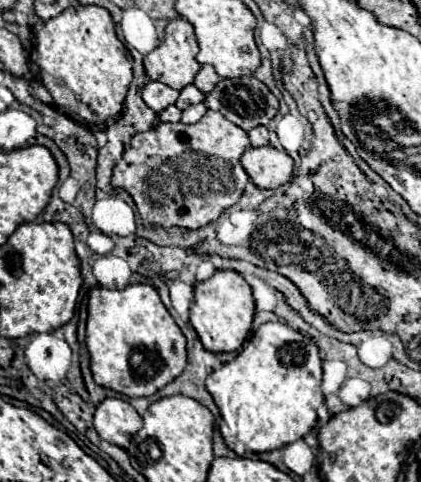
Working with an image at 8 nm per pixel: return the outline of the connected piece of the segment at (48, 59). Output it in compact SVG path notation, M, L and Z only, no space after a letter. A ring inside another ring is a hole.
M71 6L35 32L41 78L57 106L79 114L85 122L117 116L131 82L131 54L115 34L111 14L101 6Z

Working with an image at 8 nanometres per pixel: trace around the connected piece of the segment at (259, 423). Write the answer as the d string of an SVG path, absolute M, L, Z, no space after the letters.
M267 322L253 332L235 360L207 376L205 388L223 416L221 434L231 450L237 454L277 450L309 434L317 422L317 408L323 404L319 350L309 334Z

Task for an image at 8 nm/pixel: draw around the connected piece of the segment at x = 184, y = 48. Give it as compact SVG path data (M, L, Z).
M173 18L165 28L165 36L161 40L161 46L157 46L153 52L145 54L143 66L145 66L145 72L151 80L157 80L157 82L163 82L175 90L181 90L181 88L193 84L193 78L201 68L199 62L195 60L197 52L199 52L199 46L197 46L191 24L183 18Z

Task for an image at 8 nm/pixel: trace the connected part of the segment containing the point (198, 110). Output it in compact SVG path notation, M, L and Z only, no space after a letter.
M201 102L197 105L192 105L182 111L181 122L184 124L191 124L199 121L206 113L207 106L205 102Z

